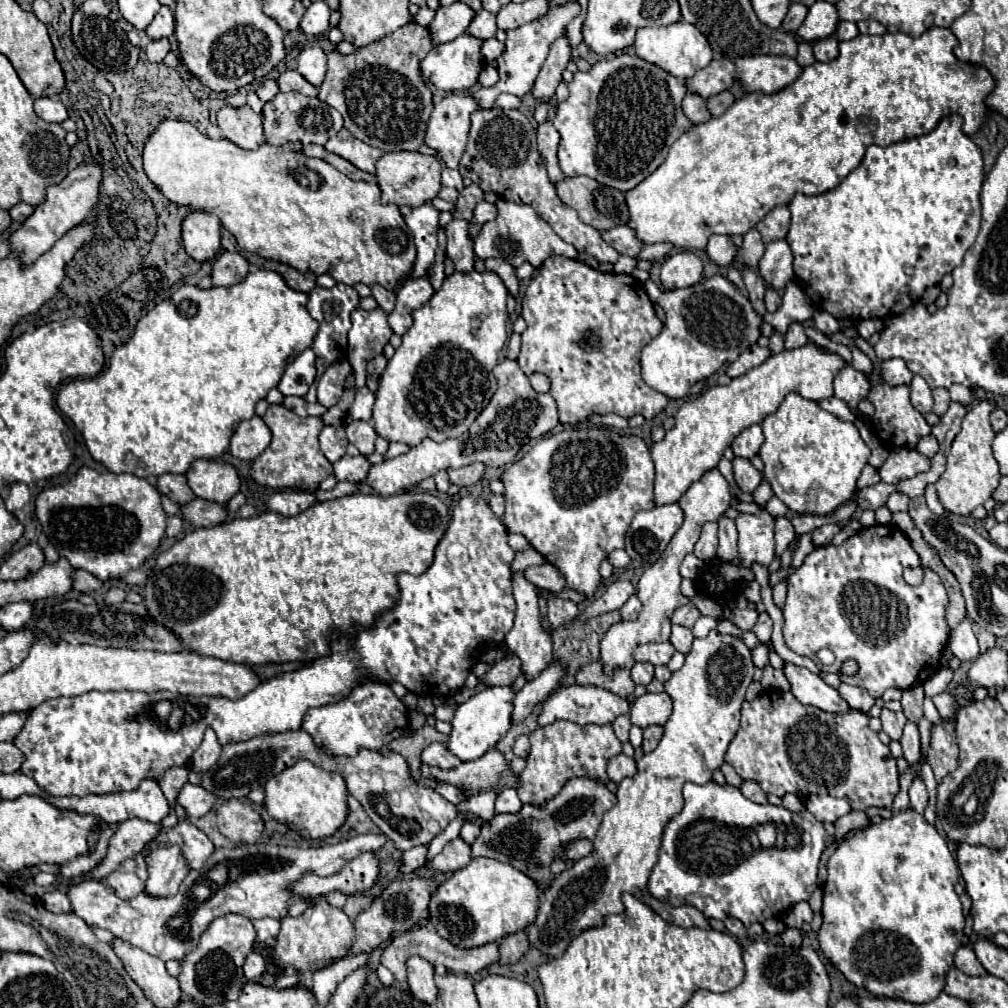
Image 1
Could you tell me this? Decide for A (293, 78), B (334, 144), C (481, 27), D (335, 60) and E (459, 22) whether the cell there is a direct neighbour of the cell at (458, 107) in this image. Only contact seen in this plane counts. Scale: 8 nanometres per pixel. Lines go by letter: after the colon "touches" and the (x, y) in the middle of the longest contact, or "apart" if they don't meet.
A: apart
B: apart
C: apart
D: touches (425, 124)
E: apart

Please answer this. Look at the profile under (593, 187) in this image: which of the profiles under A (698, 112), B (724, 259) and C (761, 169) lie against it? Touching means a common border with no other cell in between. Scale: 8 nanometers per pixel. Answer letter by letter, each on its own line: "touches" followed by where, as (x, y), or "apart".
A: apart
B: apart
C: touches (627, 208)

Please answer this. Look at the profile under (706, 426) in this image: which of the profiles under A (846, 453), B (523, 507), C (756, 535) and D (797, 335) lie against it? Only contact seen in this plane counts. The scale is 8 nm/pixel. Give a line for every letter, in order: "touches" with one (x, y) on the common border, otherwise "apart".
A: touches (784, 398)
B: touches (654, 475)
C: apart
D: touches (796, 347)

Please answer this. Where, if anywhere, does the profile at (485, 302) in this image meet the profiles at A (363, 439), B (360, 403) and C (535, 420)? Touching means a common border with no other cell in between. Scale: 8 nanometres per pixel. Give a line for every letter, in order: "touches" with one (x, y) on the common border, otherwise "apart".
A: touches (374, 428)
B: touches (373, 406)
C: touches (476, 416)

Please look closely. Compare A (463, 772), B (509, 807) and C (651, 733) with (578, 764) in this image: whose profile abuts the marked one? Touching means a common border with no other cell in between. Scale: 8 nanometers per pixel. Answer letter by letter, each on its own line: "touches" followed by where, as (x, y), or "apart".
A: touches (519, 782)
B: touches (518, 796)
C: apart

